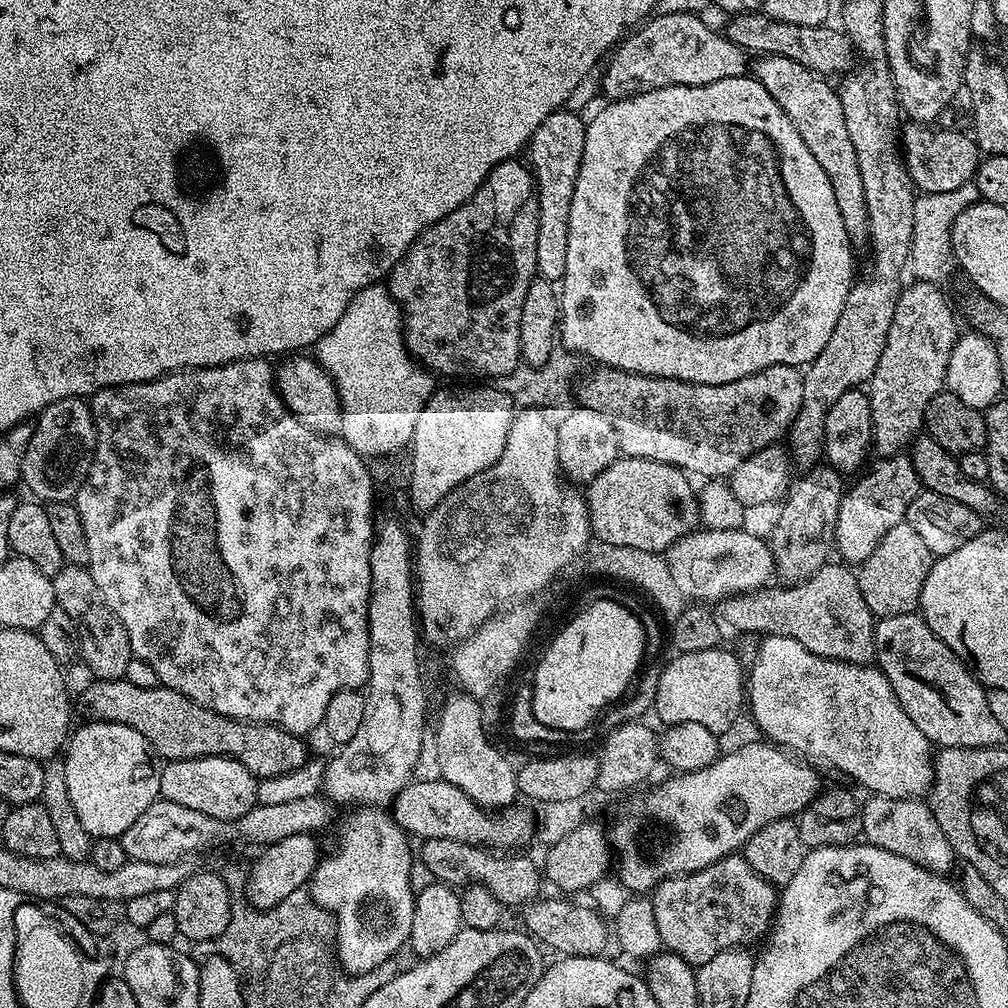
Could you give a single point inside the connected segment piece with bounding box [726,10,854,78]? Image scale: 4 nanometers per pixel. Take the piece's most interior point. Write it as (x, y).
(825, 50)

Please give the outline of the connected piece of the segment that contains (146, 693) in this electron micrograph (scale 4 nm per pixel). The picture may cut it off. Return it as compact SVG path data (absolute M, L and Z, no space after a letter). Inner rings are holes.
M93 679L80 692L80 712L89 721L101 720L102 722L114 722L122 726L130 726L150 742L150 746L161 761L189 760L190 758L202 758L203 756L225 756L231 760L242 762L250 774L260 780L274 778L276 775L290 774L304 766L309 759L308 748L303 744L301 737L295 732L287 732L285 728L279 728L277 724L257 724L235 720L229 716L218 714L198 702L194 702L186 694L182 694L173 688L157 686L134 686L129 680L98 680Z

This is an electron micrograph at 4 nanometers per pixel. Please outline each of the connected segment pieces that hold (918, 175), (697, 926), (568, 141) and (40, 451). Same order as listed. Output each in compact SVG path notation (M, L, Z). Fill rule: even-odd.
M908 122L902 128L902 155L904 165L913 185L921 193L956 190L975 181L976 167L980 165L982 153L976 141L967 131L951 132L944 128L939 132L936 126Z
M733 854L706 866L697 872L685 876L671 876L652 889L650 899L654 908L654 919L658 926L660 943L665 949L686 963L699 966L710 962L731 948L747 949L755 940L763 941L767 937L776 914L778 903L777 885L759 876L746 862L743 854Z
M572 110L550 114L526 145L527 163L536 181L538 202L538 246L536 271L539 279L563 281L566 274L566 242L570 234L570 202L574 202L574 186L580 177L582 154L586 146L586 124Z
M68 396L54 402L40 413L35 425L34 438L30 438L30 446L26 446L23 487L28 487L40 502L75 501L78 490L88 477L96 449L96 427L89 401Z

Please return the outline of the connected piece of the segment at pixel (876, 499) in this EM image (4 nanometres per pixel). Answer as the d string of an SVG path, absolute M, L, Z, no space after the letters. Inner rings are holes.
M897 454L881 459L879 463L880 465L873 472L865 471L863 473L865 476L853 488L851 485L845 491L840 503L836 519L834 548L838 556L840 552L839 559L849 566L859 566L866 558L870 558L870 554L874 554L874 546L878 546L878 542L882 542L882 538L886 538L886 534L890 534L890 530L894 530L894 526L907 521L910 502L914 502L914 498L918 498L918 494L922 490L920 479L912 465L911 455Z

